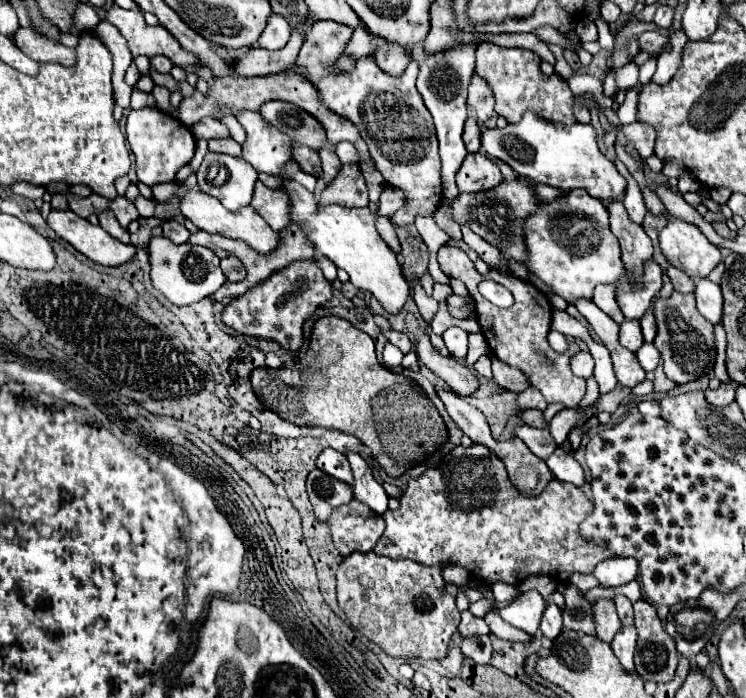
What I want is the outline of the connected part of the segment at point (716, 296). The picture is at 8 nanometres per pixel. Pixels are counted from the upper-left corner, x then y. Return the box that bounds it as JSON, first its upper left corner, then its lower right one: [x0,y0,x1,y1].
[695,278,723,322]

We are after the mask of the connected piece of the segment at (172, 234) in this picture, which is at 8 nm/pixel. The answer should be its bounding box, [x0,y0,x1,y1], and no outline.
[151,220,191,244]

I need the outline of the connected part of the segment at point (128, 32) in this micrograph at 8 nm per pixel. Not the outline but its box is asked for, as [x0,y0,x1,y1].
[105,4,197,66]

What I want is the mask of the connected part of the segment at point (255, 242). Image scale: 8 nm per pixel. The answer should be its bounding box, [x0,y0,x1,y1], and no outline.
[181,190,281,254]

